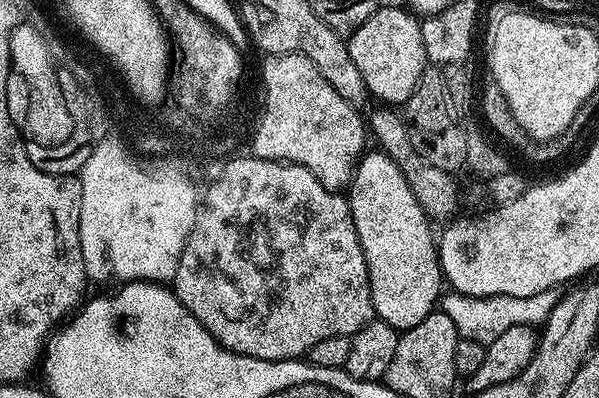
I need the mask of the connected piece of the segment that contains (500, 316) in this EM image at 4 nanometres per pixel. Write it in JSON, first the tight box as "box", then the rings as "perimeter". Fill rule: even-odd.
{"box":[439,287,563,345],"perimeter":[[[558,287],[545,289],[534,296],[515,297],[497,296],[467,298],[463,294],[455,291],[444,293],[440,297],[439,306],[442,313],[445,313],[455,322],[460,337],[477,340],[478,343],[487,345],[497,340],[498,336],[507,332],[509,328],[519,326],[536,327],[546,323],[553,308],[563,297],[562,291]]]}

